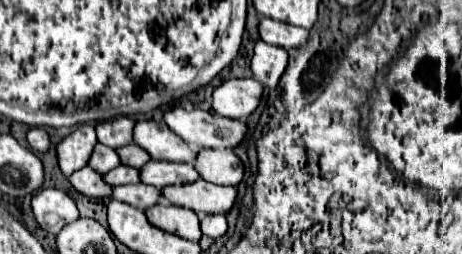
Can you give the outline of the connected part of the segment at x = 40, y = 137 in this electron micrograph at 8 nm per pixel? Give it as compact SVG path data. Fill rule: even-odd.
M29 128L27 132L27 142L31 150L35 152L45 152L49 148L49 134L43 128Z

